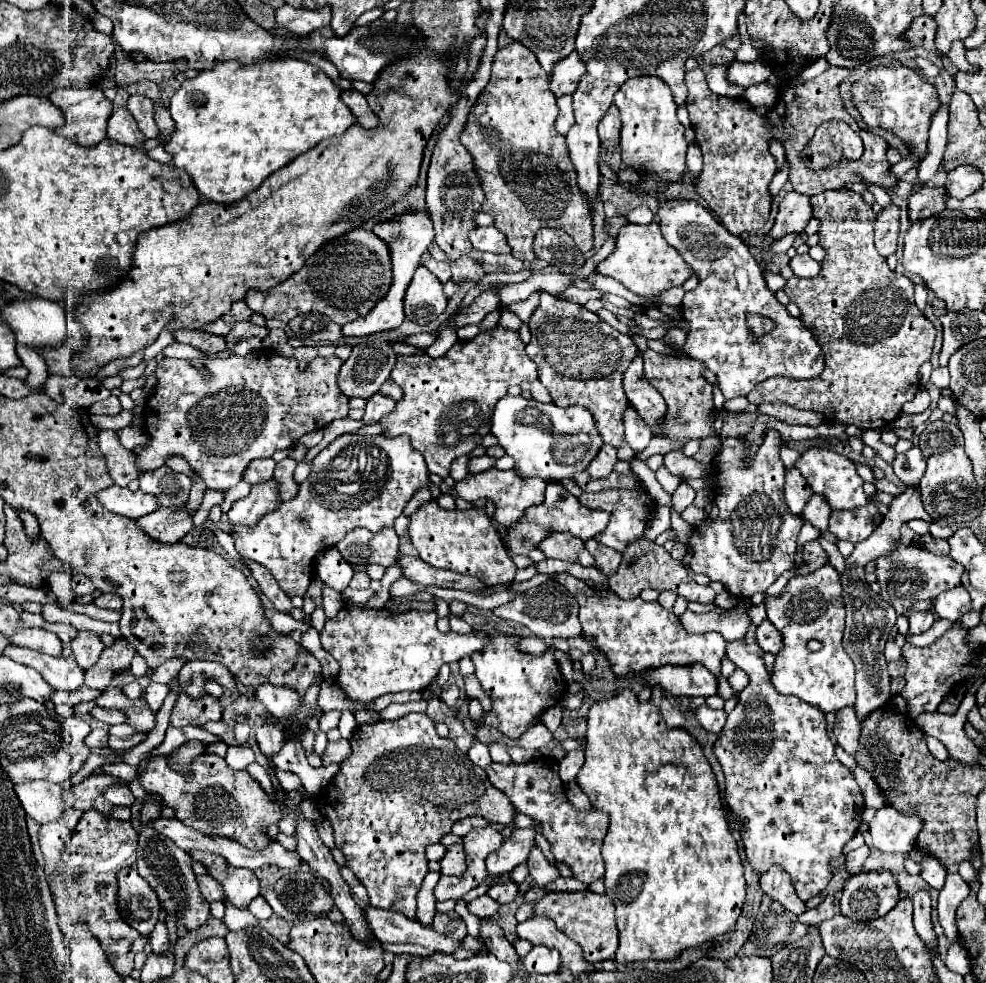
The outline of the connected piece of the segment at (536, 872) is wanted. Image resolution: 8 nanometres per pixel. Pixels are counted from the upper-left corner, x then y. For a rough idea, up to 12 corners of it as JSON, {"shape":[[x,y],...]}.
{"shape":[[537,846],[527,864],[537,886],[559,878],[557,868],[547,862]]}

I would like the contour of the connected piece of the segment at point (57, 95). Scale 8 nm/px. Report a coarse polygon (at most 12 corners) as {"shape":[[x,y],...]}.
{"shape":[[61,88],[61,136],[95,146],[107,136],[113,102],[99,88]]}

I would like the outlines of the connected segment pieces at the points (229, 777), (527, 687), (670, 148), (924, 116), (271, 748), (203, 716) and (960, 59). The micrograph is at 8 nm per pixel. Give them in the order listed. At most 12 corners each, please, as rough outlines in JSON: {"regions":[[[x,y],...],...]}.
{"regions":[[[201,754],[193,778],[151,758],[141,774],[177,818],[203,834],[269,846],[283,818],[245,770]],[[491,626],[473,652],[493,700],[483,724],[519,738],[559,704],[567,682],[553,650],[533,656]],[[629,78],[615,94],[621,156],[679,182],[685,128],[669,86]],[[901,62],[853,82],[871,128],[927,154],[937,88]],[[257,728],[255,740],[267,758],[283,748],[283,732]],[[177,676],[167,686],[177,692],[171,726],[223,720],[219,698],[199,698],[181,690]],[[953,42],[947,58],[957,70],[969,70],[963,42]]]}

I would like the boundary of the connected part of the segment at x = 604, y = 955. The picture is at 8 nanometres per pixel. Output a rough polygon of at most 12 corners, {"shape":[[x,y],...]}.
{"shape":[[549,892],[533,914],[609,960],[619,936],[607,894]]}

